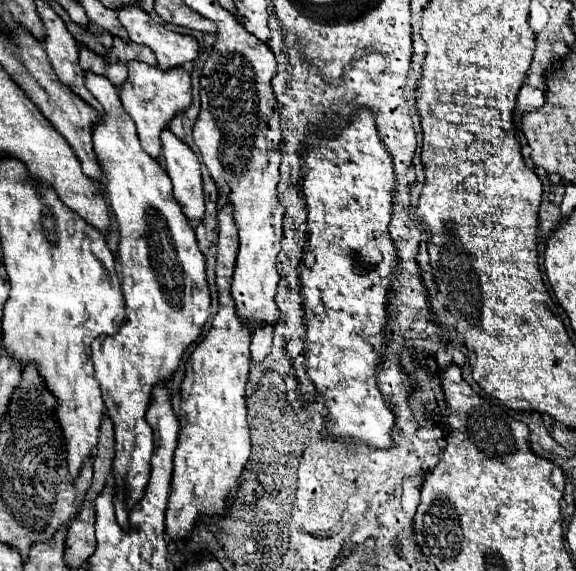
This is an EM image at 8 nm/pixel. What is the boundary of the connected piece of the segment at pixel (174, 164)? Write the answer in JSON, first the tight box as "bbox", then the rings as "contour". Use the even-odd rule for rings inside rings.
{"bbox":[163,130,203,220],"contour":[[[163,130],[163,166],[173,182],[173,194],[189,220],[203,220],[203,184],[195,152],[171,130]]]}

